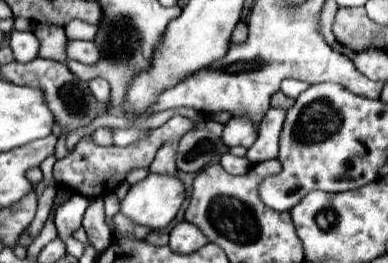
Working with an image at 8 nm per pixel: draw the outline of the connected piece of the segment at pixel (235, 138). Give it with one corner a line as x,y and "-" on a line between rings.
237,115
237,117
231,117
225,123
221,139
223,139
223,143
227,147
241,145
241,147
249,149
255,143
255,139
257,139
257,129
255,129
251,119
247,119
245,115

